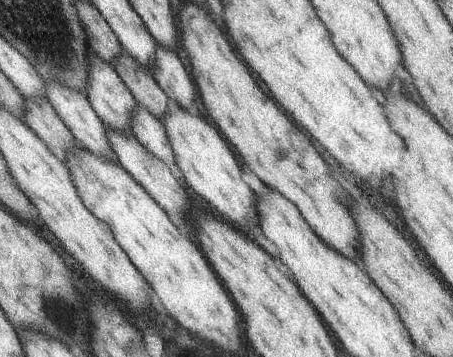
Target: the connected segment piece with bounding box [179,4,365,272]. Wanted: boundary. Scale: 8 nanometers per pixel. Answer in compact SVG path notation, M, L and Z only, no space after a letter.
M184 4L179 20L182 24L180 43L192 64L192 76L208 118L218 126L224 138L236 148L242 162L263 184L294 204L319 239L352 259L365 272L359 260L359 232L350 212L350 196L332 178L326 162L308 136L278 106L274 106L274 100L268 94L258 88L250 70L234 54L228 38L212 22L210 14L196 4Z

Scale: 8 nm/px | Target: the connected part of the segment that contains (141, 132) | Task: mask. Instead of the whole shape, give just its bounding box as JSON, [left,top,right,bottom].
[129,105,174,166]

